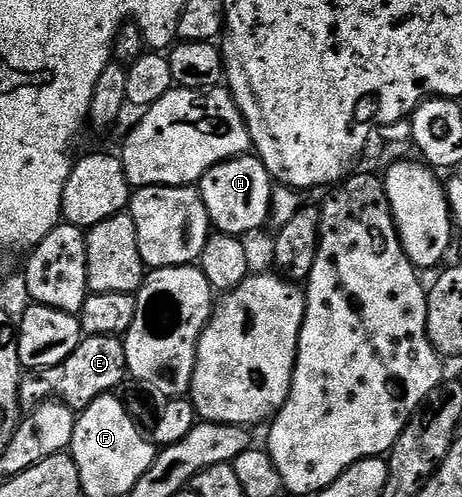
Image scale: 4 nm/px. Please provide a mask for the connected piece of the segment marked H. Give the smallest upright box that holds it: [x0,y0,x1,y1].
[197,154,273,237]

